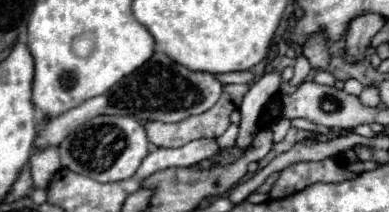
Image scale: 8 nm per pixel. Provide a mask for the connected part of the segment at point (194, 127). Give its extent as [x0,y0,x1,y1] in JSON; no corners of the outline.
[146,84,248,148]

